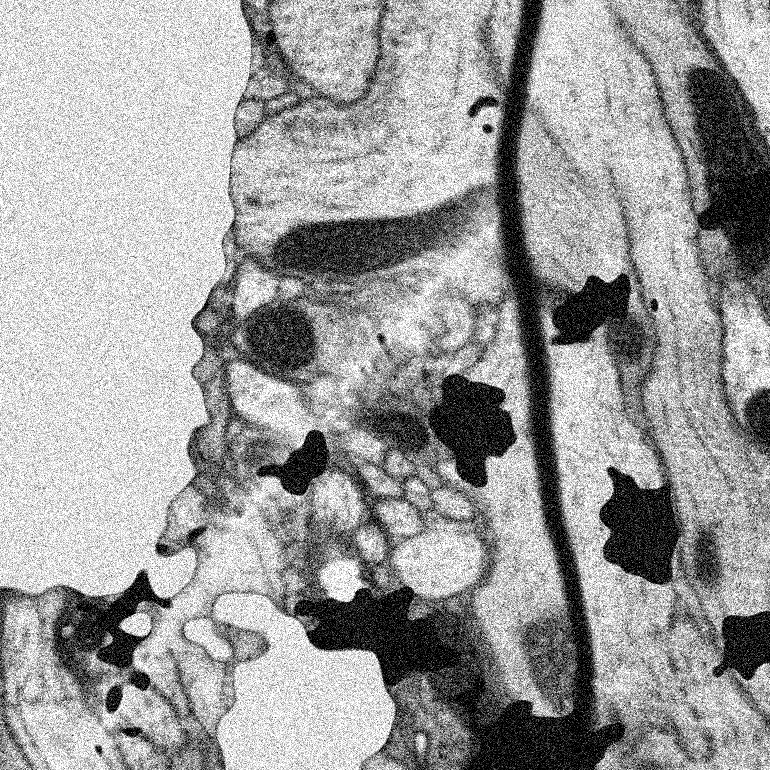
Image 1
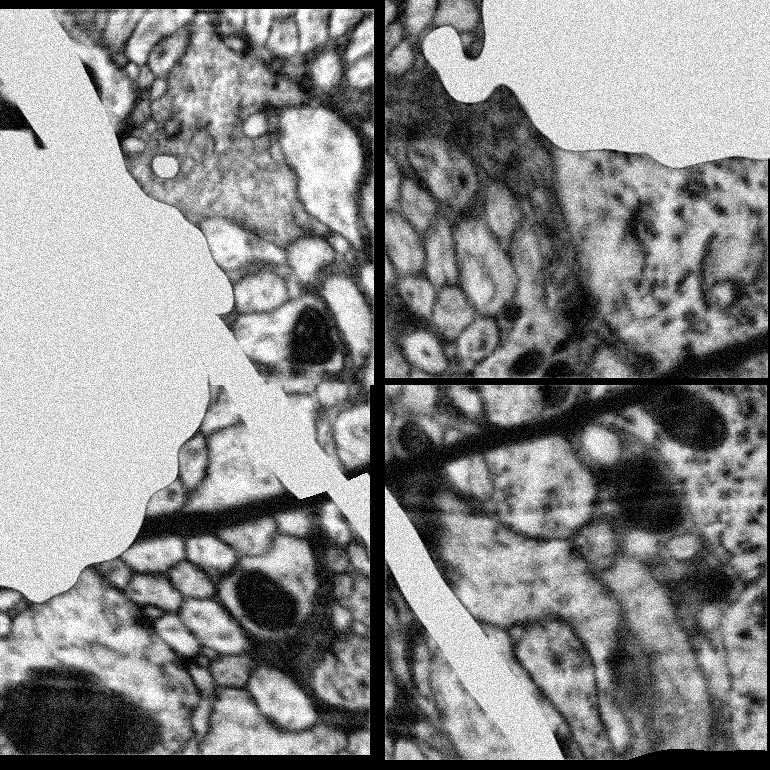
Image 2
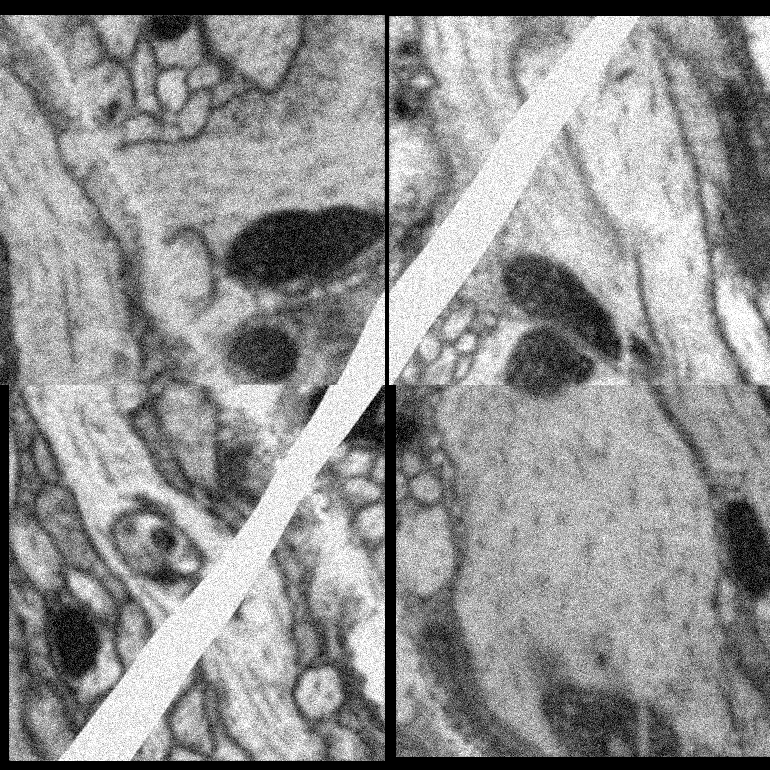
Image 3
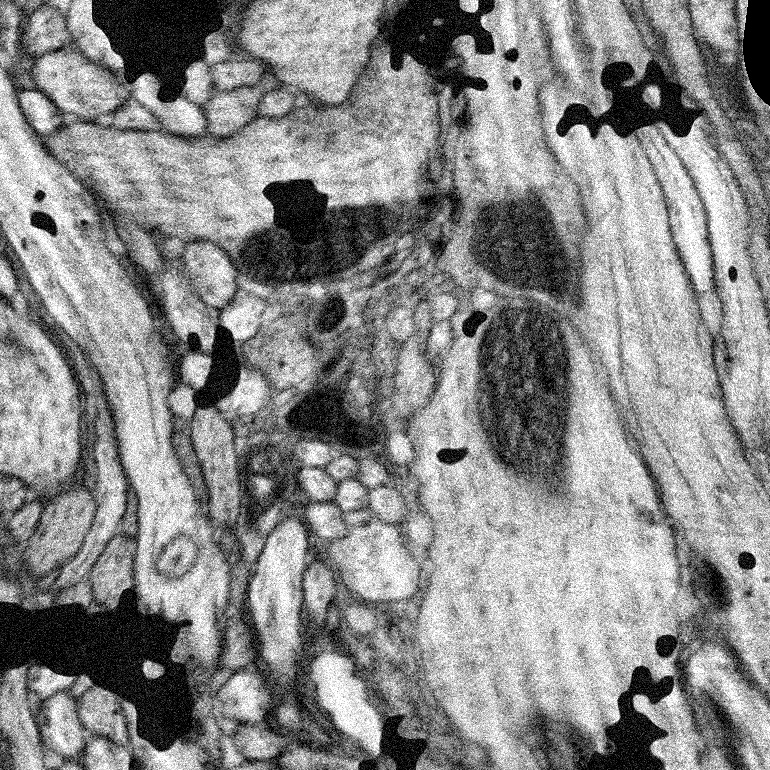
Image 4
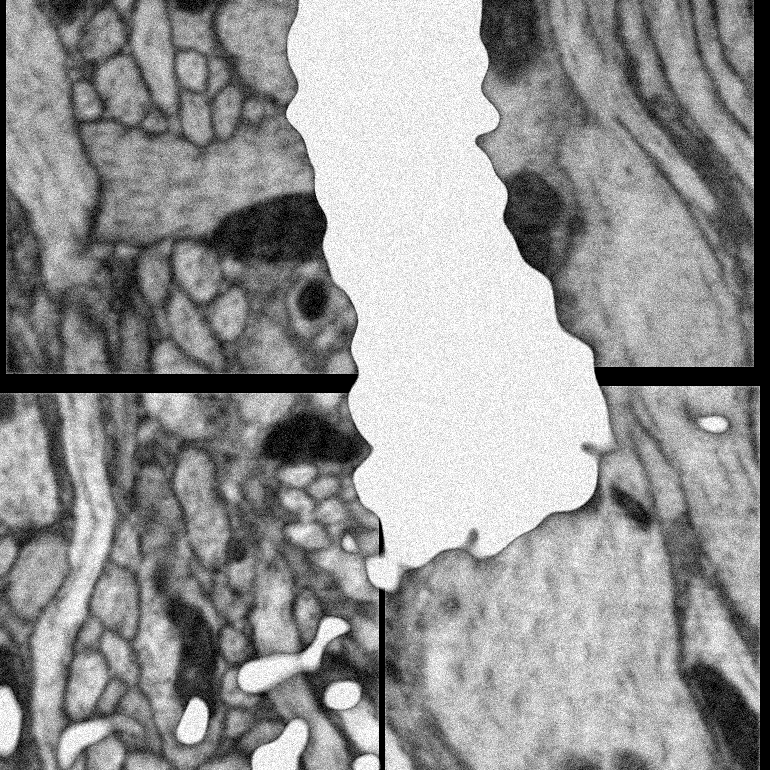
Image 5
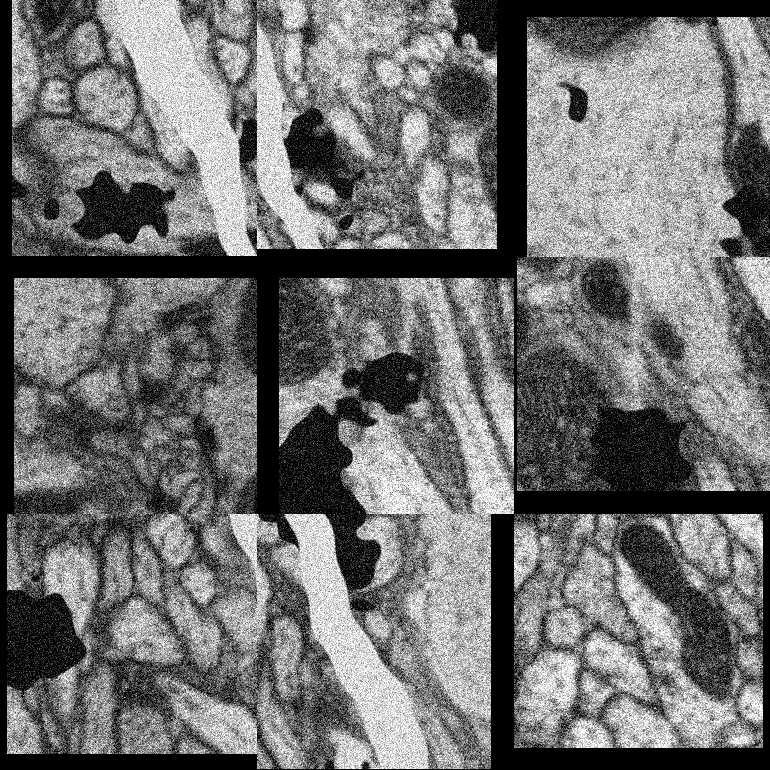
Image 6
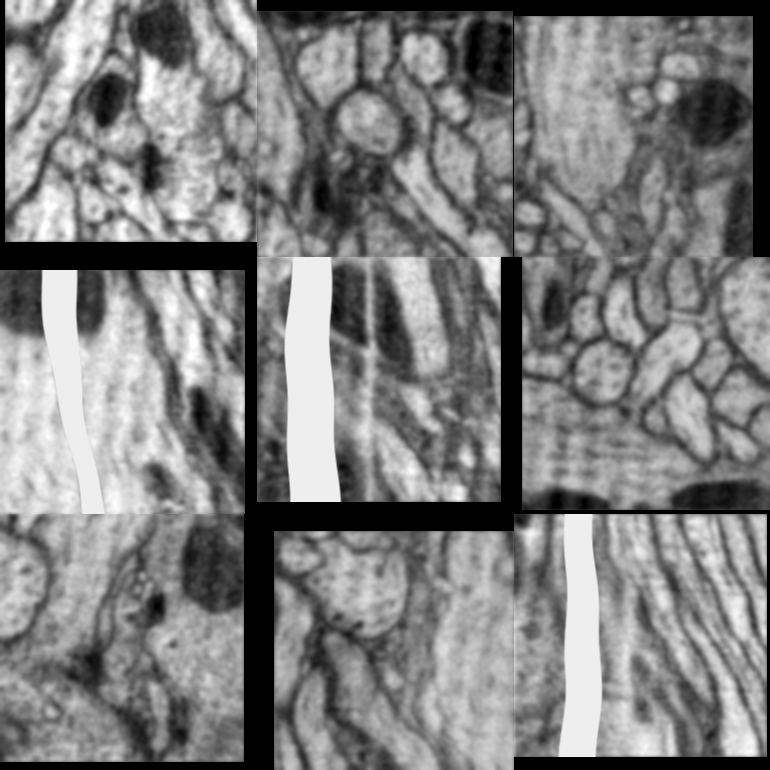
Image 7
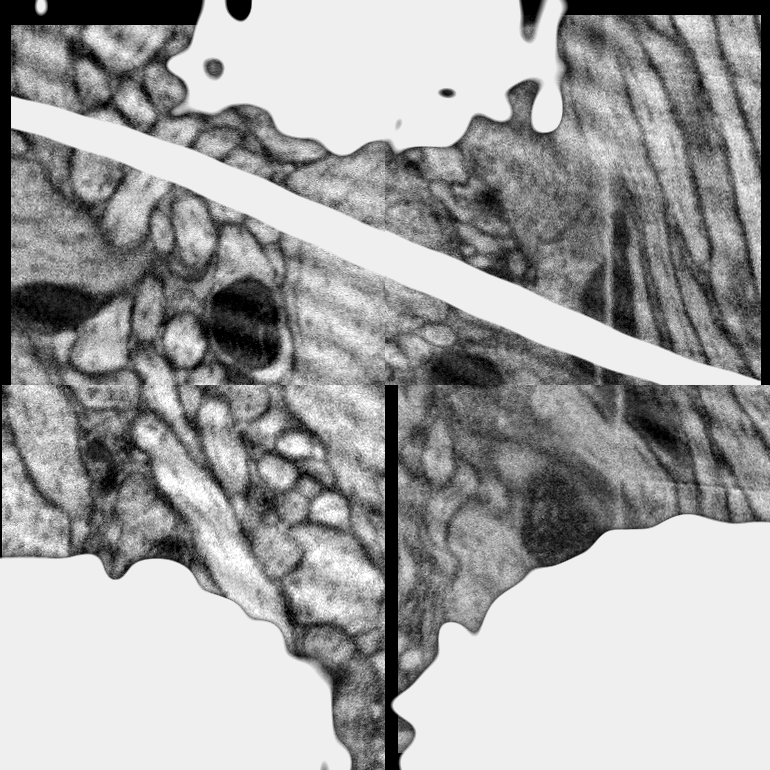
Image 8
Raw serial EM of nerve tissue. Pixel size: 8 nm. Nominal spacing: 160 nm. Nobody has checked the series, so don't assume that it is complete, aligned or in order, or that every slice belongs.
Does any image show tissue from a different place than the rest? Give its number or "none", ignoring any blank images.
2

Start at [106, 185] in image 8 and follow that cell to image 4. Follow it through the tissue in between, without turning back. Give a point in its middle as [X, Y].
[78, 88]

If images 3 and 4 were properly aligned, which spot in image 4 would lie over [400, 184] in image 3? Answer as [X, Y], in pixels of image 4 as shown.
[432, 177]

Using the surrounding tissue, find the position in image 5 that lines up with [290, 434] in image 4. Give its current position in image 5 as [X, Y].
[273, 459]

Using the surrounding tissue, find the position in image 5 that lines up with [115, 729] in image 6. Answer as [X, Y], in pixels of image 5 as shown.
[131, 493]

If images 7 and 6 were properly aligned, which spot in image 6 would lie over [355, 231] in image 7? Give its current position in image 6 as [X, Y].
[101, 741]

